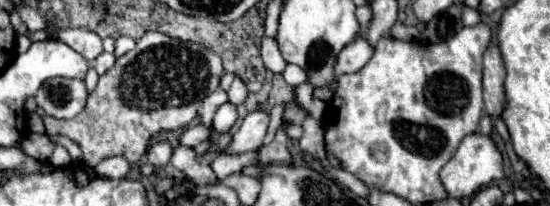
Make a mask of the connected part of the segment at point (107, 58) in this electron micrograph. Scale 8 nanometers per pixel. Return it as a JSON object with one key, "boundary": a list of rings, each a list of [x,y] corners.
{"boundary":[[[102,52],[96,60],[94,60],[94,68],[98,70],[98,74],[104,74],[106,70],[112,68],[112,64],[116,62],[116,56],[112,52]]]}

